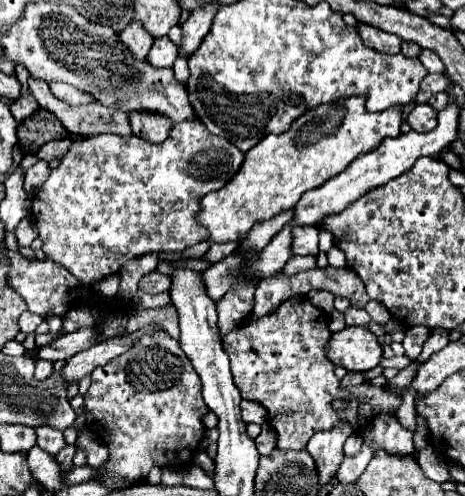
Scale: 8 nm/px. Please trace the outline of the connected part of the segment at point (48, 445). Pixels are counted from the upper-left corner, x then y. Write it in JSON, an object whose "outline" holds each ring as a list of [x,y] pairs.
{"outline":[[[38,426],[36,436],[38,436],[38,446],[52,456],[56,456],[66,446],[62,432],[52,426]]]}

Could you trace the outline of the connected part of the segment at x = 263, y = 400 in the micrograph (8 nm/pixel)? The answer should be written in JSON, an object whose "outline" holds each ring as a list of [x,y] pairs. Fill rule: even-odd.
{"outline":[[[292,296],[288,298],[288,302],[282,302],[274,314],[252,320],[236,328],[228,336],[224,336],[224,350],[230,358],[230,370],[236,380],[236,386],[240,386],[242,398],[252,400],[266,408],[272,428],[276,432],[276,448],[284,452],[304,450],[312,434],[316,434],[316,430],[332,430],[332,426],[338,426],[344,420],[352,422],[352,426],[358,428],[358,406],[360,404],[370,404],[372,416],[378,416],[378,414],[394,416],[396,410],[400,408],[404,392],[410,390],[410,384],[406,384],[402,392],[396,392],[396,390],[390,390],[388,386],[372,386],[370,382],[352,386],[352,388],[342,388],[340,380],[334,374],[334,364],[326,356],[326,344],[330,336],[332,334],[326,326],[324,312],[312,306],[306,296]],[[334,400],[344,400],[346,406],[340,410],[334,410],[332,408]]]}

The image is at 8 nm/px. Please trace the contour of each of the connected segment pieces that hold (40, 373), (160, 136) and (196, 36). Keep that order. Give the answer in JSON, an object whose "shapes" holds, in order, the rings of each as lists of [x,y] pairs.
{"shapes":[[[[36,360],[36,370],[34,370],[34,378],[36,380],[44,380],[52,374],[52,362],[48,360]]],[[[138,112],[138,114],[130,114],[132,120],[132,130],[138,138],[144,138],[148,142],[160,144],[168,138],[168,132],[172,128],[172,122],[160,114],[146,114],[146,112]]],[[[204,4],[190,12],[188,20],[182,24],[182,54],[190,58],[190,54],[200,46],[202,38],[208,34],[214,14],[218,12],[216,4]]]]}

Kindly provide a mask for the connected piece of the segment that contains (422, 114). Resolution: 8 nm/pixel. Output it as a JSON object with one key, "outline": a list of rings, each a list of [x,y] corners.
{"outline":[[[420,104],[420,106],[414,106],[414,110],[408,114],[406,122],[416,132],[430,132],[432,128],[436,128],[436,116],[438,116],[438,112],[432,110],[432,106]]]}

